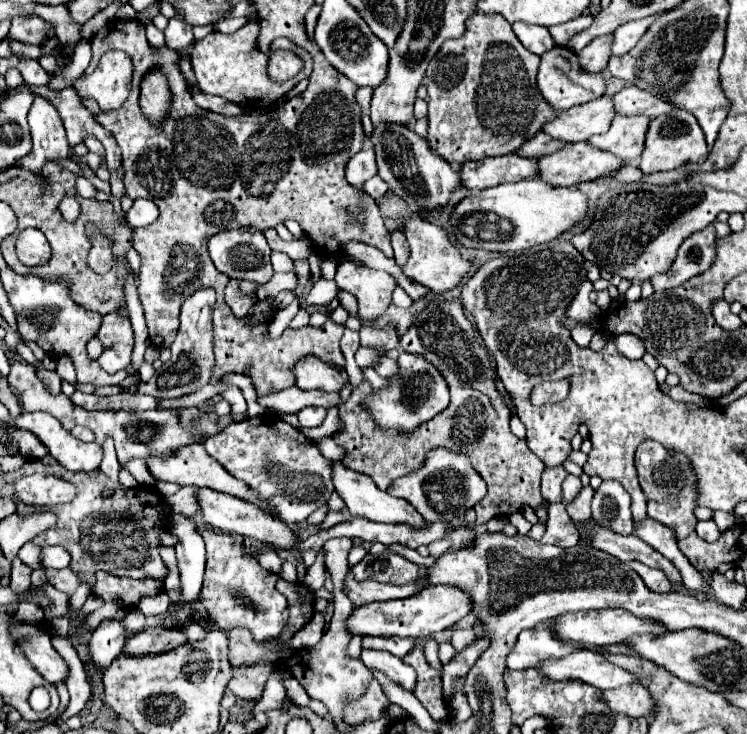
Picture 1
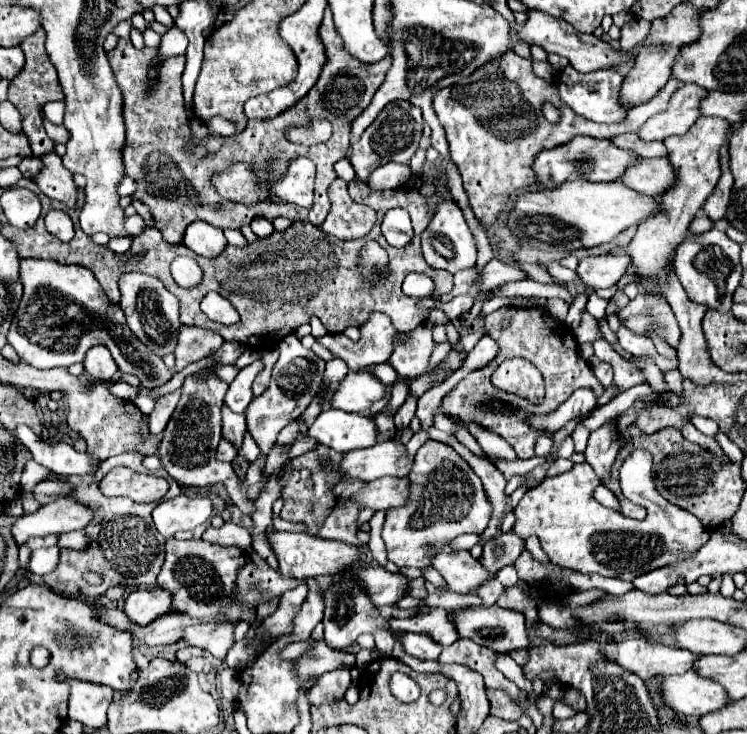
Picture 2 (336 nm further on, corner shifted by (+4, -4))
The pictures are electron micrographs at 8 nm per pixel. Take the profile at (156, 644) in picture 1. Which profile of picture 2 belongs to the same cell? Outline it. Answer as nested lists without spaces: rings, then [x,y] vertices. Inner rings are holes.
[[[194,624],[182,630],[182,640],[224,660],[232,646],[232,632],[234,624]]]

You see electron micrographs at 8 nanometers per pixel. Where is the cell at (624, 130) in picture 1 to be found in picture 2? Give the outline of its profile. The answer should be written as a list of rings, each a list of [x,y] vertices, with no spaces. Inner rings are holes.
[[[684,84],[680,86],[664,112],[658,112],[656,116],[648,118],[646,124],[638,130],[640,140],[652,142],[652,140],[664,140],[666,136],[684,134],[688,128],[698,120],[698,98],[704,96],[704,88],[696,88],[696,84]]]

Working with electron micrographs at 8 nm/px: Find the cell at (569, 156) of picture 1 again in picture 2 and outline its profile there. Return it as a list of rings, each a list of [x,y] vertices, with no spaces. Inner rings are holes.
[[[638,158],[620,176],[620,182],[640,194],[658,196],[674,184],[674,172],[666,158]]]

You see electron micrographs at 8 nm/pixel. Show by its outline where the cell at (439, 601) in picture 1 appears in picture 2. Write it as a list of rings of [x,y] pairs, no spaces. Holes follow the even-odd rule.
[[[514,532],[500,534],[484,544],[484,552],[480,558],[480,564],[496,576],[496,572],[508,564],[514,564],[520,552],[524,550],[524,540],[518,538]]]

